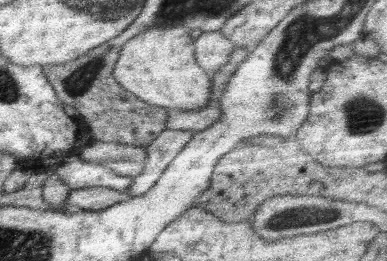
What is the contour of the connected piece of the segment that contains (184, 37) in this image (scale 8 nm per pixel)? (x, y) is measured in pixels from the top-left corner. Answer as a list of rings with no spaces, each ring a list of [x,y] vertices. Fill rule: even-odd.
[[[183,27],[152,28],[128,40],[115,62],[113,77],[128,93],[150,105],[200,110],[211,105],[211,73],[198,66],[191,31]]]

